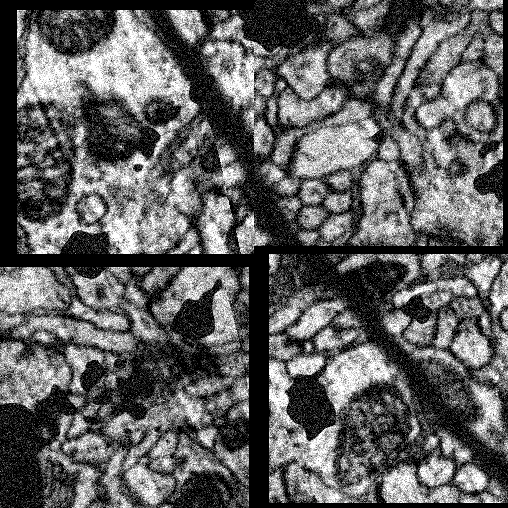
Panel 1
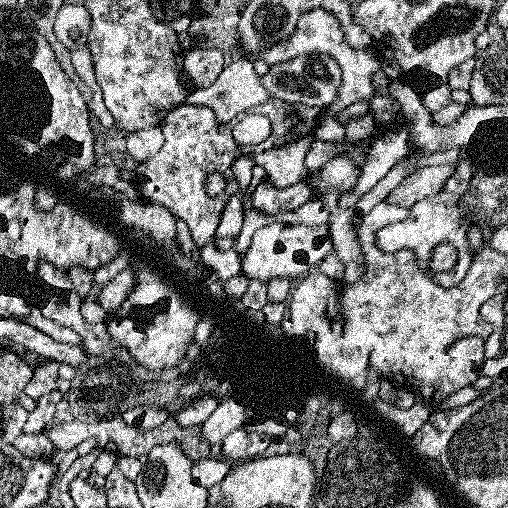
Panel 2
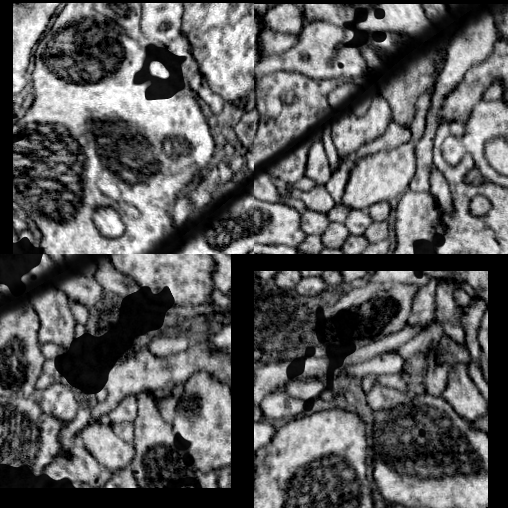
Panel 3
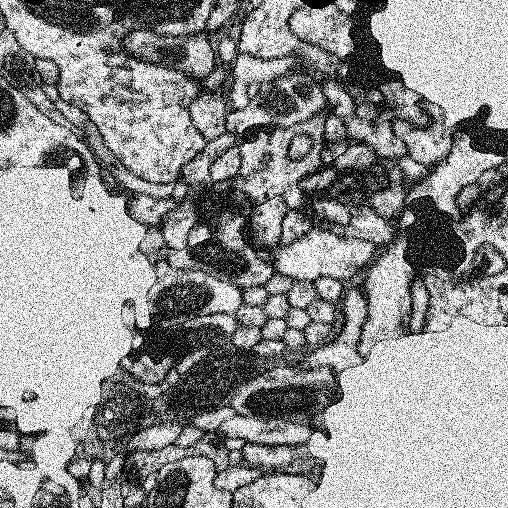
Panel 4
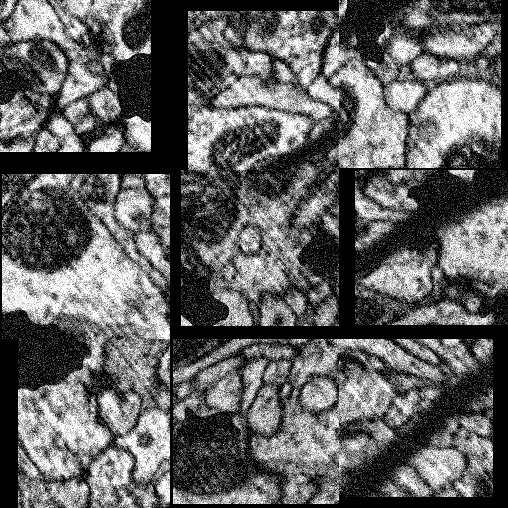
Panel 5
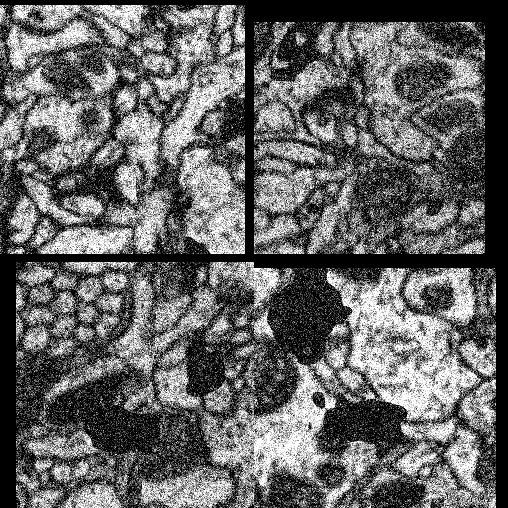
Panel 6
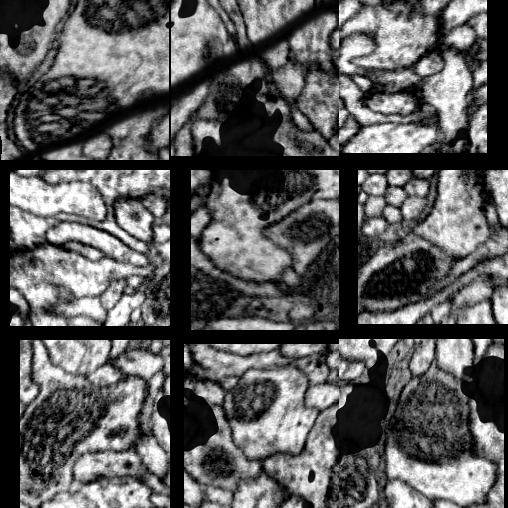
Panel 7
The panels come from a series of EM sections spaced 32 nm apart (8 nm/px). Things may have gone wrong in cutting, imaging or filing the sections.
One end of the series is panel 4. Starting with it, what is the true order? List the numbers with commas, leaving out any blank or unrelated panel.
4, 6, 7, 5, 2, 1, 3

